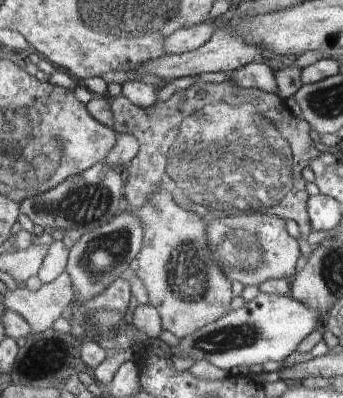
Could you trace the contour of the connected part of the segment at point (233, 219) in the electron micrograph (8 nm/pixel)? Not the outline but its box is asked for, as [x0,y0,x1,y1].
[207,212,299,287]

